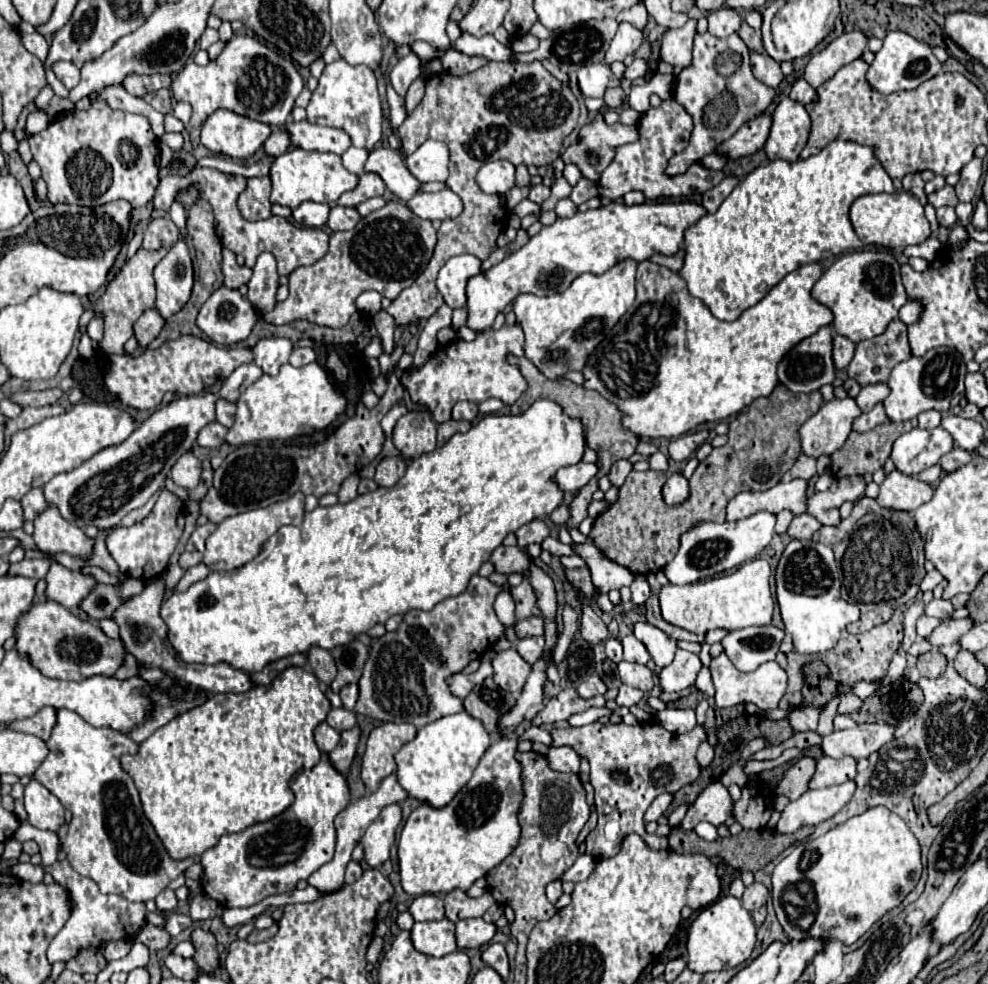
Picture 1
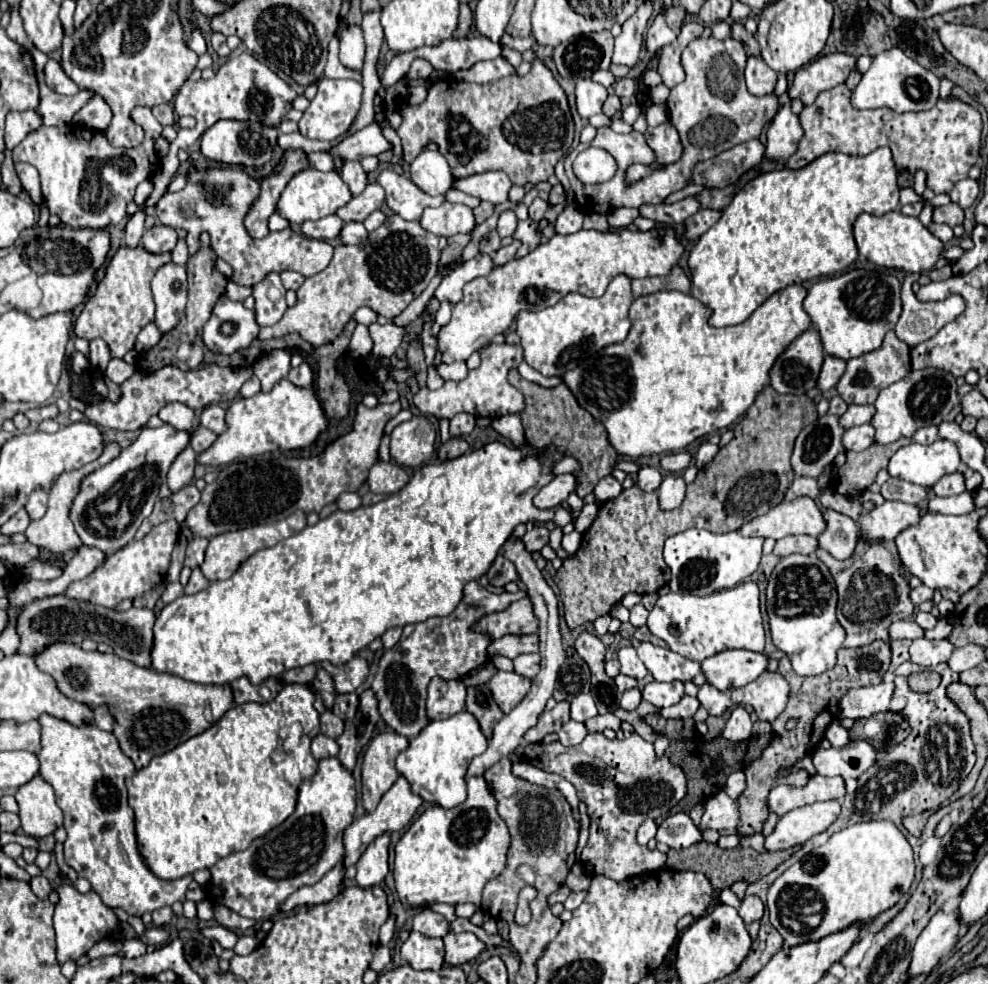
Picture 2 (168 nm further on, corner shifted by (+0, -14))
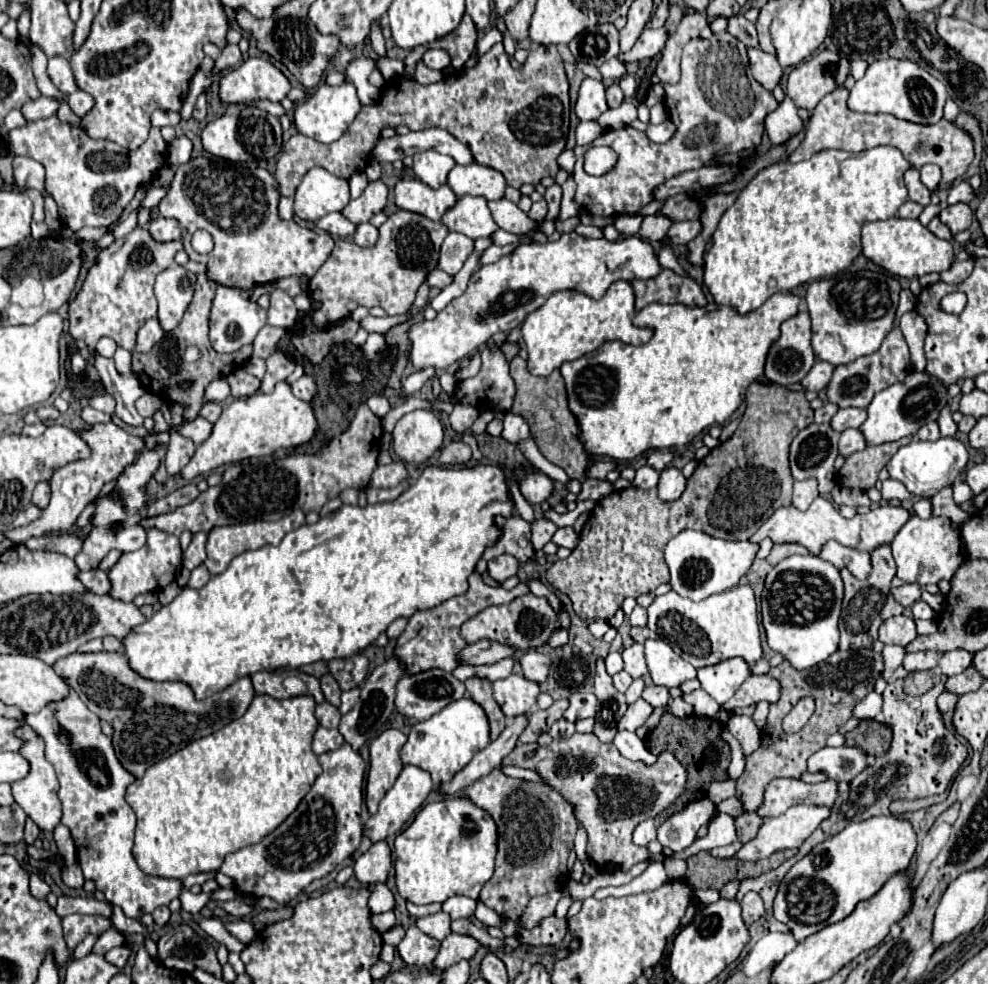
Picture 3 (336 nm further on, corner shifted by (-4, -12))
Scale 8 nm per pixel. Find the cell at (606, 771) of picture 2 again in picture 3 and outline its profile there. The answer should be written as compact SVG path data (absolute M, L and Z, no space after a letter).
M573 734L569 740L553 740L549 746L519 742L515 750L503 758L503 764L533 768L575 806L575 816L589 834L587 856L597 870L609 872L611 864L613 868L627 872L643 860L663 862L663 852L651 854L647 848L635 846L631 834L639 822L657 816L683 794L687 770L673 754L663 752L655 766L645 766L643 762L627 760L615 744L601 742L595 734Z

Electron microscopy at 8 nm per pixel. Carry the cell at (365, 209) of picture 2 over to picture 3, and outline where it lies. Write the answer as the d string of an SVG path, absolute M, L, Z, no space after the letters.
M381 180L369 182L369 186L363 190L363 194L355 200L351 200L345 208L343 208L343 216L347 220L351 220L353 224L361 224L361 222L369 222L369 218L377 212L381 212L387 204L387 186Z

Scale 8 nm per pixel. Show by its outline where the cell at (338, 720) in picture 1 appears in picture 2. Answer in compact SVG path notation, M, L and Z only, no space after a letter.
M325 710L325 712L319 716L319 720L321 720L321 732L323 732L325 736L329 736L329 738L337 738L337 736L343 732L343 728L345 728L343 720L341 720L339 716L335 716L331 710Z

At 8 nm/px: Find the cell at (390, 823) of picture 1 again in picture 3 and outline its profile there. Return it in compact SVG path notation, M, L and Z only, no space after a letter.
M385 840L373 844L363 856L357 858L353 870L355 878L363 882L365 886L371 886L375 882L385 882L389 868L391 868L391 850Z

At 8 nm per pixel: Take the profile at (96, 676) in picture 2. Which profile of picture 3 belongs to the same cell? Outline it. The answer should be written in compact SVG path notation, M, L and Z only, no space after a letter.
M73 652L57 660L53 670L79 694L91 712L111 722L115 728L113 746L117 758L137 778L141 778L149 766L175 754L189 742L209 736L243 716L255 696L249 678L239 678L223 692L197 700L185 682L153 682L139 676L121 652Z

